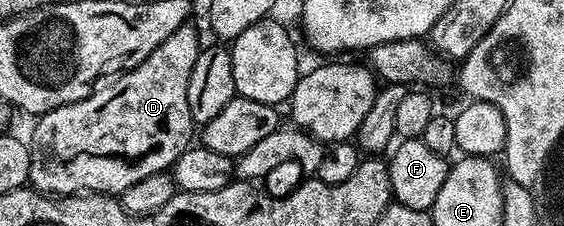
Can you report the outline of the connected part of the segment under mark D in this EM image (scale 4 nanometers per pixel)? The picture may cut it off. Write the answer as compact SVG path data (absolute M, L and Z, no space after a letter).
M188 24L177 28L137 68L104 81L89 96L47 114L38 115L35 131L29 137L31 159L28 183L41 194L66 196L68 194L110 194L118 196L125 188L133 188L145 176L162 174L174 167L175 161L192 145L191 113L189 112L189 76L201 49L199 34Z

